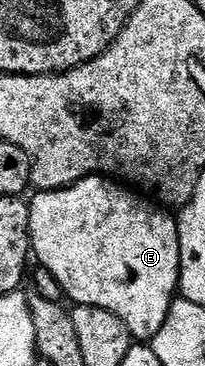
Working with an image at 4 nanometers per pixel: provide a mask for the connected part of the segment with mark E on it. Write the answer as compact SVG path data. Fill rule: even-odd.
M90 175L68 187L56 191L41 191L30 196L31 204L31 249L38 266L43 267L61 285L64 296L72 299L72 304L81 307L96 307L105 309L117 317L121 317L123 324L129 329L132 340L150 341L157 333L161 333L161 325L165 325L165 317L169 317L171 304L177 298L179 291L179 266L181 265L181 245L179 244L179 224L174 214L168 213L162 206L156 205L150 198L136 193L130 186L116 181L111 177Z

